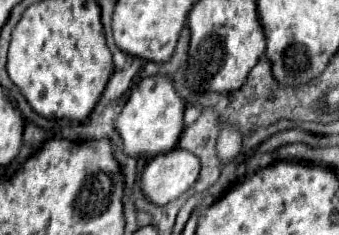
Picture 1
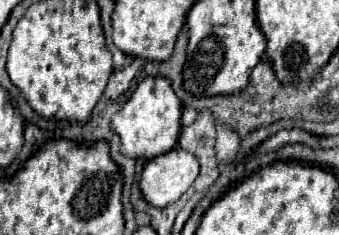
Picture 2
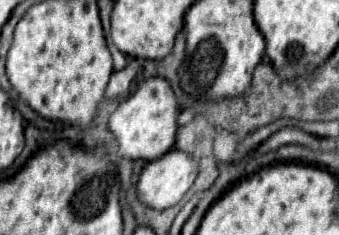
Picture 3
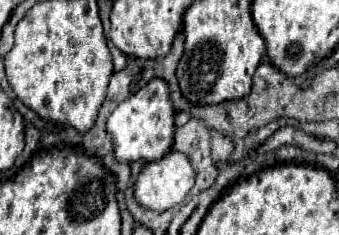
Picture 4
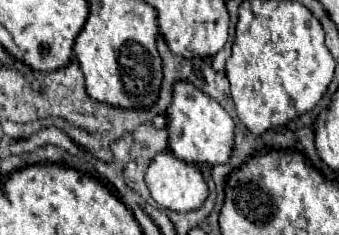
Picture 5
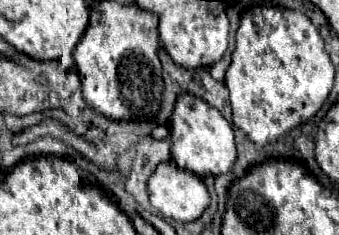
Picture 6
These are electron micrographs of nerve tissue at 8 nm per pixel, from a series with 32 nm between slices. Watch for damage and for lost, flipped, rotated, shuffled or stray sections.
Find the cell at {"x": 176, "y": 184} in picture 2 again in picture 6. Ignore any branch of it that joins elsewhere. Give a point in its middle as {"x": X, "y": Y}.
{"x": 177, "y": 195}

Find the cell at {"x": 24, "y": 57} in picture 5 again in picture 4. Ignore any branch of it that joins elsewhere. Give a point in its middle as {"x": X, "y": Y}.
{"x": 302, "y": 8}

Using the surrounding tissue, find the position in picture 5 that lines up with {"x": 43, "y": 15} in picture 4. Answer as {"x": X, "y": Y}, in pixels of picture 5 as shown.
{"x": 295, "y": 15}

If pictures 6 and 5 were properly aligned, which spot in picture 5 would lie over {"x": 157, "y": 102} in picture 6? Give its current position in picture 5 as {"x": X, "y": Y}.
{"x": 157, "y": 94}

